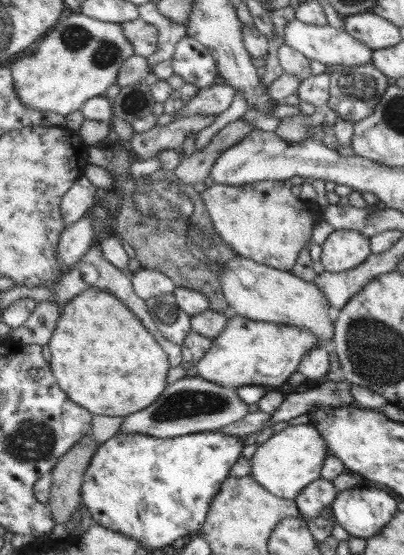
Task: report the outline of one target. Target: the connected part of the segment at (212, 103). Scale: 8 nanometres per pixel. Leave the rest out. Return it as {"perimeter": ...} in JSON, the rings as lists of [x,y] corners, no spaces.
{"perimeter":[[[215,85],[208,88],[199,89],[198,94],[178,112],[174,112],[175,118],[184,117],[186,115],[218,115],[226,110],[227,106],[232,102],[235,94],[234,88],[230,85]]]}

